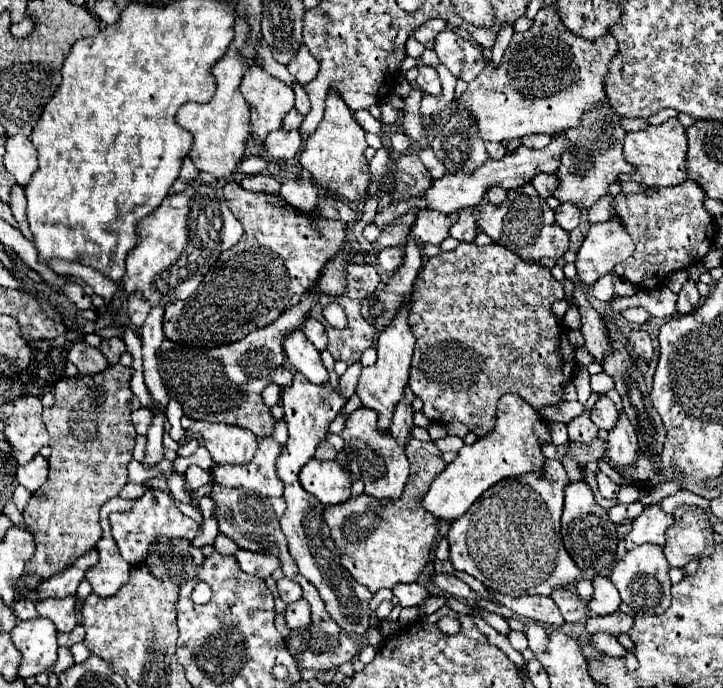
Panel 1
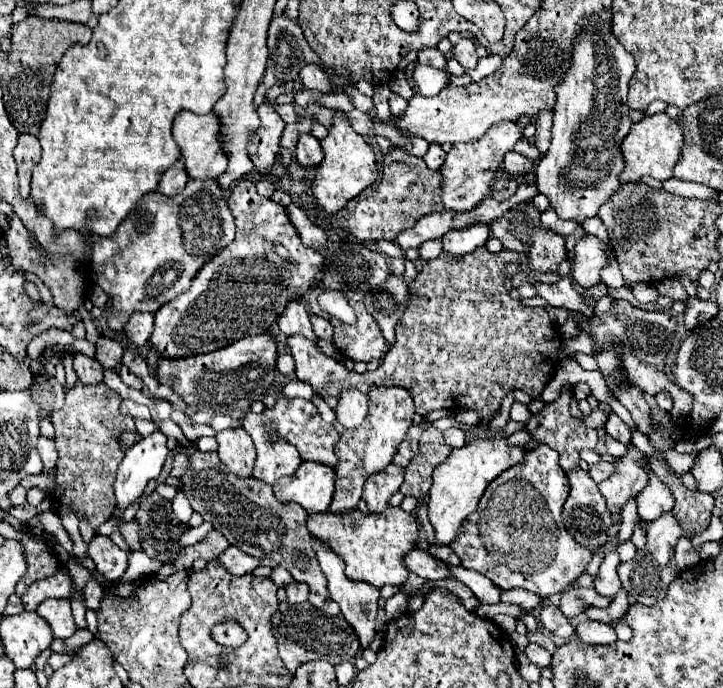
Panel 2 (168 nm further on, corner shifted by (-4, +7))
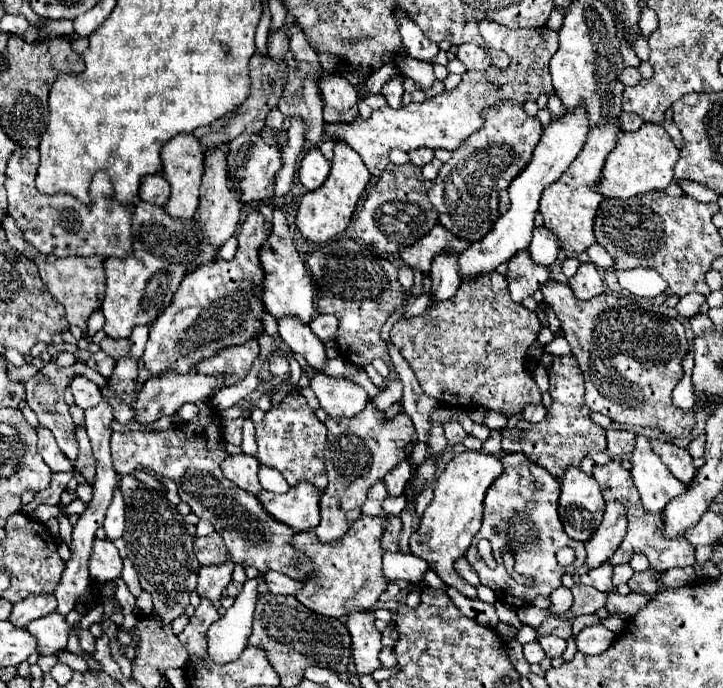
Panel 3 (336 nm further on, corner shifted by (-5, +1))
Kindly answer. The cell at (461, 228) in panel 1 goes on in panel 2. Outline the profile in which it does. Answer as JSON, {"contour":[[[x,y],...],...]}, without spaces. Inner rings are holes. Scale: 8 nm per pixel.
{"contour":[[[471,225],[471,227],[463,227],[463,229],[453,229],[449,233],[443,235],[443,251],[459,257],[465,253],[471,253],[473,249],[485,245],[485,241],[489,239],[489,225]]]}

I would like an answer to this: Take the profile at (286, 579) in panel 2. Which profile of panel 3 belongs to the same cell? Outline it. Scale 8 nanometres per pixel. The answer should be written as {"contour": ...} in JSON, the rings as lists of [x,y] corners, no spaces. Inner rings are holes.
{"contour":[[[264,577],[248,579],[242,593],[236,597],[234,605],[226,611],[226,615],[212,623],[208,637],[208,657],[214,663],[226,665],[230,661],[236,661],[246,649],[248,635],[252,633],[252,611],[258,597],[256,587],[262,581]]]}

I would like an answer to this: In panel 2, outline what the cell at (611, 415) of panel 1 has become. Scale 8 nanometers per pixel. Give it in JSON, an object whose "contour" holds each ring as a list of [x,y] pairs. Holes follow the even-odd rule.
{"contour":[[[613,411],[607,413],[605,431],[607,431],[613,439],[617,439],[617,441],[621,441],[621,443],[625,443],[625,445],[631,443],[631,429],[629,429]]]}

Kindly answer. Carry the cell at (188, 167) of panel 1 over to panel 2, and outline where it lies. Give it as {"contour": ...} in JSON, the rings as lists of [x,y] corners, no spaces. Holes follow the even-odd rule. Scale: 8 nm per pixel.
{"contour":[[[179,159],[171,169],[167,169],[167,173],[163,173],[157,191],[163,195],[175,195],[185,189],[187,181],[189,181],[189,175],[185,169],[185,161]]]}

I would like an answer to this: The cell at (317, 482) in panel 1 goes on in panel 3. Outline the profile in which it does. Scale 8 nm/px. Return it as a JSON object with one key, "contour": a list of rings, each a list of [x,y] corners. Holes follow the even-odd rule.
{"contour":[[[308,483],[290,487],[290,491],[284,495],[262,491],[258,501],[274,521],[292,527],[296,533],[312,531],[316,529],[316,523],[320,523],[320,493],[316,487],[308,487]]]}

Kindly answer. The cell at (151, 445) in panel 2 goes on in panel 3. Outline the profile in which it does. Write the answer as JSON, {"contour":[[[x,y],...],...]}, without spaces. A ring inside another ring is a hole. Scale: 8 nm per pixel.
{"contour":[[[116,489],[116,499],[112,499],[108,513],[106,513],[106,519],[104,519],[104,531],[106,531],[106,537],[110,541],[122,537],[122,533],[124,533],[124,513],[126,513],[126,503],[124,503],[120,489]]]}

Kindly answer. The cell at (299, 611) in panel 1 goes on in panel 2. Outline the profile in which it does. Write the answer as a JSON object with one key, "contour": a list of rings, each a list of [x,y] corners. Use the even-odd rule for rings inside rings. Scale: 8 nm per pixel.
{"contour":[[[293,581],[291,585],[287,585],[285,591],[287,591],[287,603],[291,603],[291,605],[305,603],[307,597],[309,597],[309,589],[307,589],[307,585],[297,583],[297,581]]]}

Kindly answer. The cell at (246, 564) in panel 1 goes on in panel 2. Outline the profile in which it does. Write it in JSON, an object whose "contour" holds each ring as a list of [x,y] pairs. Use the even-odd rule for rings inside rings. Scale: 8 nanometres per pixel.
{"contour":[[[229,545],[227,547],[227,553],[221,553],[217,559],[219,559],[219,563],[223,563],[223,567],[231,575],[245,575],[245,573],[251,573],[255,567],[261,565],[261,559],[259,557],[253,557],[249,553],[243,553],[235,545]]]}

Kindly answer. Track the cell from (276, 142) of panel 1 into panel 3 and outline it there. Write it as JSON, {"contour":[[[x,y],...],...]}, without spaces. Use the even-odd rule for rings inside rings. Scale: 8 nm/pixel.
{"contour":[[[310,149],[302,159],[298,177],[308,191],[314,191],[326,181],[328,173],[330,173],[330,163],[326,161],[326,157],[320,153],[320,149]]]}

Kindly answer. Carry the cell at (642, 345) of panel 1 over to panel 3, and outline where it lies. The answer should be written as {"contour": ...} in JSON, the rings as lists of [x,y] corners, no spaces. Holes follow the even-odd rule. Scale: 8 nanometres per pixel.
{"contour":[[[554,279],[544,283],[540,291],[562,321],[562,335],[580,363],[584,381],[592,375],[592,411],[604,413],[616,423],[660,429],[668,437],[692,433],[696,427],[694,411],[684,411],[672,403],[672,389],[684,375],[682,361],[688,353],[686,329],[678,319],[646,311],[616,293],[578,301],[568,283]]]}

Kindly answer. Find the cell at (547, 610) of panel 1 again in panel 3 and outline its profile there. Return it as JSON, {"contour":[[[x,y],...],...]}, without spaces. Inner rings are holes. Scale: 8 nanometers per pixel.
{"contour":[[[548,635],[548,637],[540,639],[540,645],[546,651],[546,657],[550,657],[550,659],[560,657],[566,651],[566,641],[560,639],[560,637],[556,637],[556,635]]]}

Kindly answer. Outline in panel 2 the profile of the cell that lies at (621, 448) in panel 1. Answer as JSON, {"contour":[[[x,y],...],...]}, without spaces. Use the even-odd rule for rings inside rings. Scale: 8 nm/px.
{"contour":[[[629,445],[627,453],[613,461],[613,467],[615,473],[611,479],[599,483],[599,489],[607,501],[613,521],[617,521],[617,511],[627,503],[627,497],[637,495],[649,483],[649,473],[645,467],[645,455],[635,445]]]}

